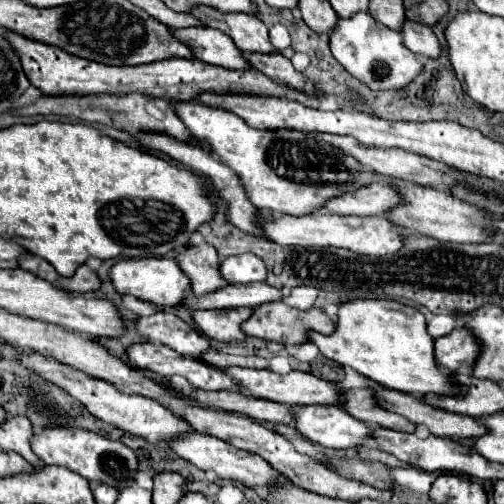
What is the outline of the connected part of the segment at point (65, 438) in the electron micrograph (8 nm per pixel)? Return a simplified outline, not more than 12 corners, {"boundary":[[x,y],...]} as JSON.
{"boundary":[[73,426],[31,438],[45,462],[117,490],[135,482],[137,456]]}

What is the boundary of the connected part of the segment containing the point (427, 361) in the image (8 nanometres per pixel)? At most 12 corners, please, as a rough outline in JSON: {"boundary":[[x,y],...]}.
{"boundary":[[395,300],[339,306],[321,354],[415,396],[455,396],[425,316]]}

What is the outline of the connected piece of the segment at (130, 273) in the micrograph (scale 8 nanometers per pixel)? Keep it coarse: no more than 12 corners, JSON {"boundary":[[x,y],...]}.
{"boundary":[[175,258],[119,260],[119,294],[179,306],[191,292]]}

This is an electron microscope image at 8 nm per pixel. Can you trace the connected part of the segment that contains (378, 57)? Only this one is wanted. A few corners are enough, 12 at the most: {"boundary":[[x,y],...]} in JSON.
{"boundary":[[367,12],[339,18],[333,56],[373,90],[407,86],[423,68],[401,34]]}

